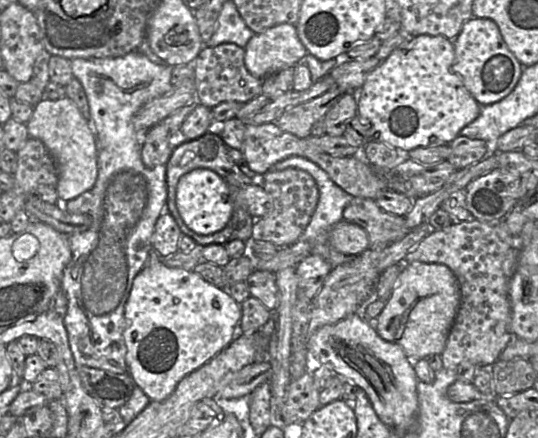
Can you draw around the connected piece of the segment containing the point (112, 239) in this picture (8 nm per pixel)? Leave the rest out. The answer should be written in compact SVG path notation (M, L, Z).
M138 49L115 58L76 58L70 61L70 66L74 77L84 88L90 108L90 120L95 124L91 132L97 140L98 175L95 185L89 191L89 201L86 200L80 209L80 213L91 216L91 226L86 231L67 234L72 258L65 267L61 280L61 287L68 300L64 324L77 365L124 374L128 373L127 347L122 334L125 327L125 304L134 278L149 259L155 224L161 215L169 213L166 206L166 165L147 168L143 164L141 149L147 131L135 129L133 116L144 104L173 90L173 67L150 61Z

